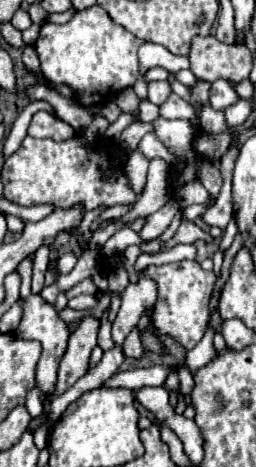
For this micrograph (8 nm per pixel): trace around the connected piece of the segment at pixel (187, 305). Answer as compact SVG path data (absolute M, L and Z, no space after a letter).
M182 260L164 266L148 266L146 276L158 282L158 300L152 312L154 326L164 334L174 336L186 350L192 350L208 326L208 300L216 282L216 274L202 270L194 260Z

